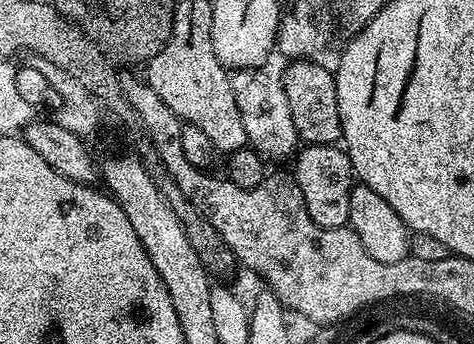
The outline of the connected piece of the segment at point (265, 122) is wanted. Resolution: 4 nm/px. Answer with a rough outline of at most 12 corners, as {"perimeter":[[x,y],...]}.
{"perimeter":[[265,68],[232,73],[248,147],[281,160],[299,141],[286,91]]}

